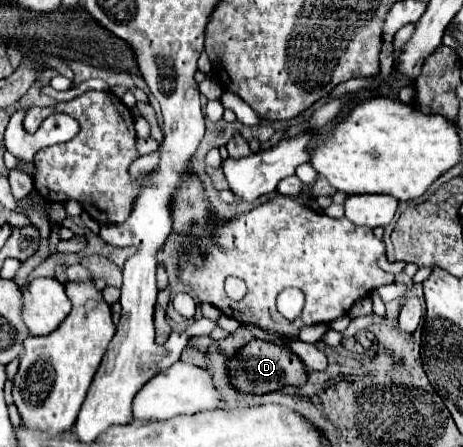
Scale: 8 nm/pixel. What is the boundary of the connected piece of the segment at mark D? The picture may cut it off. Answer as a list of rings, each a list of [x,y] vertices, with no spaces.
[[[250,341],[246,347],[240,349],[240,355],[230,363],[230,373],[232,373],[232,381],[238,383],[242,389],[246,389],[248,393],[266,393],[266,391],[276,391],[284,385],[302,385],[306,383],[306,367],[302,365],[302,361],[290,353],[286,347],[274,345],[274,343],[266,343],[266,341]]]

